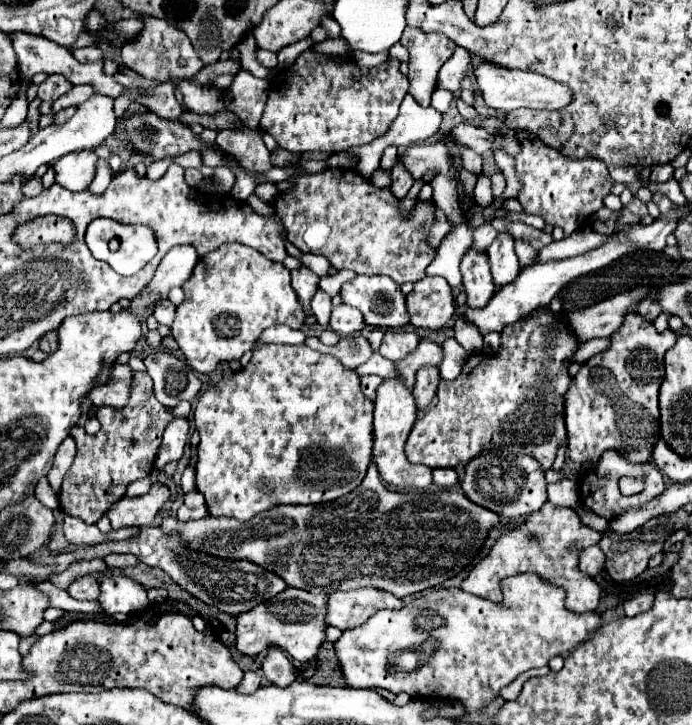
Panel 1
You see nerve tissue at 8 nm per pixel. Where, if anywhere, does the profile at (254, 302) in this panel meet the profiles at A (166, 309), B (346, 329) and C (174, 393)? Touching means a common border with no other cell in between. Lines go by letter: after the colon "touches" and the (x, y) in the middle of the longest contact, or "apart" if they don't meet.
A: touches (174, 316)
B: apart
C: touches (189, 364)

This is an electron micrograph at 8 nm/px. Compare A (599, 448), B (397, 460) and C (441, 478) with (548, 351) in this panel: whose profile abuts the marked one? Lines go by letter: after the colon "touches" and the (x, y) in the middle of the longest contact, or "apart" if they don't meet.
A: touches (564, 411)
B: touches (405, 452)
C: touches (443, 467)

